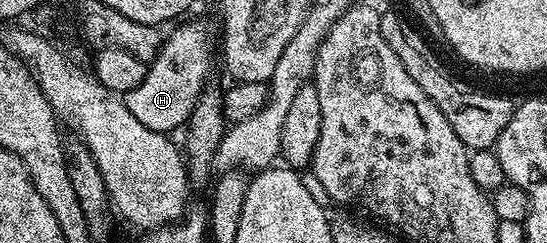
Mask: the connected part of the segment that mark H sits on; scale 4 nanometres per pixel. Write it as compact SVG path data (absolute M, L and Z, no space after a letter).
M188 20L181 22L186 22L186 24L178 23L176 25L178 28L170 36L168 33L164 37L159 54L145 69L143 82L139 82L139 86L135 86L123 94L127 110L131 110L132 116L138 122L143 122L143 126L147 126L147 130L173 134L176 128L184 129L191 118L192 111L195 110L195 104L198 102L201 92L207 88L205 79L208 78L209 67L213 64L213 52L209 49L209 43L213 40L213 28L205 20Z

